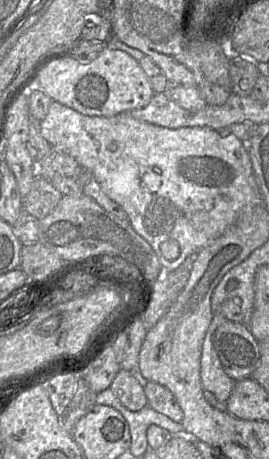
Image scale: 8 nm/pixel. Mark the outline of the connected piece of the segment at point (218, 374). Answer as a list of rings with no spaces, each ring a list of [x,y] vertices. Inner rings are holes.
[[[220,313],[213,315],[203,340],[201,353],[202,387],[204,390],[212,392],[220,404],[225,404],[236,382],[225,373],[213,344],[213,335],[216,329],[226,320]]]

